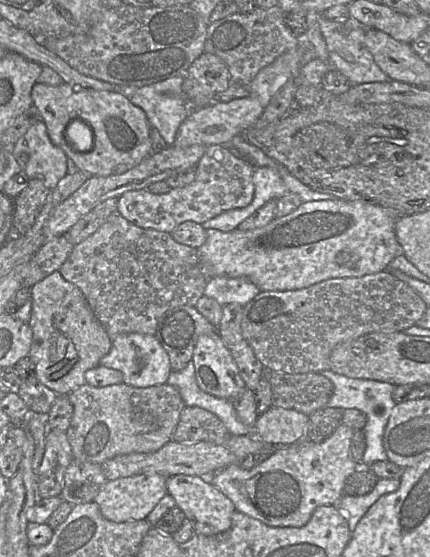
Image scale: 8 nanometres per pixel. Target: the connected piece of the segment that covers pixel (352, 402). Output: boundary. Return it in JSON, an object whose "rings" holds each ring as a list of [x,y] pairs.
{"rings":[[[324,370],[320,373],[328,378],[334,387],[333,394],[327,403],[327,407],[341,409],[354,408],[363,412],[366,416],[366,425],[362,429],[365,435],[366,448],[358,467],[369,469],[374,462],[388,460],[383,447],[383,435],[391,411],[395,406],[395,402],[392,398],[394,385],[377,380],[350,378],[331,370]]]}

